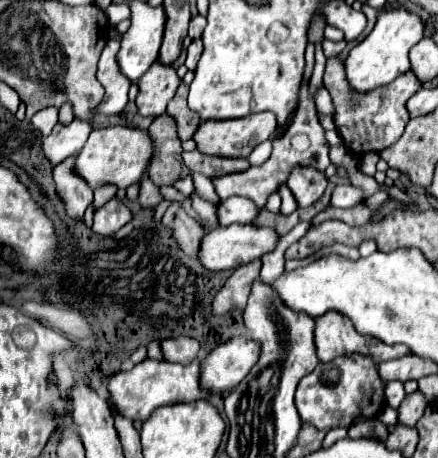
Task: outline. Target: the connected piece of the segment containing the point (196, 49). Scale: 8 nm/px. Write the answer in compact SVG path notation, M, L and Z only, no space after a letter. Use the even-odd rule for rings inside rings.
M201 38L197 39L198 41L193 40L187 47L187 55L184 64L190 71L194 71L196 68L197 62L203 51L203 43Z

